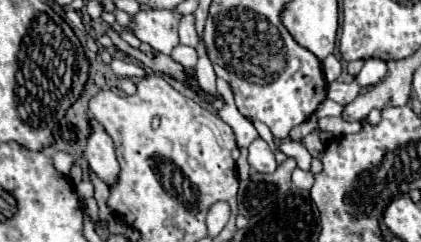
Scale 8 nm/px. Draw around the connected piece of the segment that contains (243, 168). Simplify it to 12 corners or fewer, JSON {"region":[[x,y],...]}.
{"region":[[242,148],[236,166],[238,178],[246,180],[250,176],[250,164],[246,156],[248,150]]}

